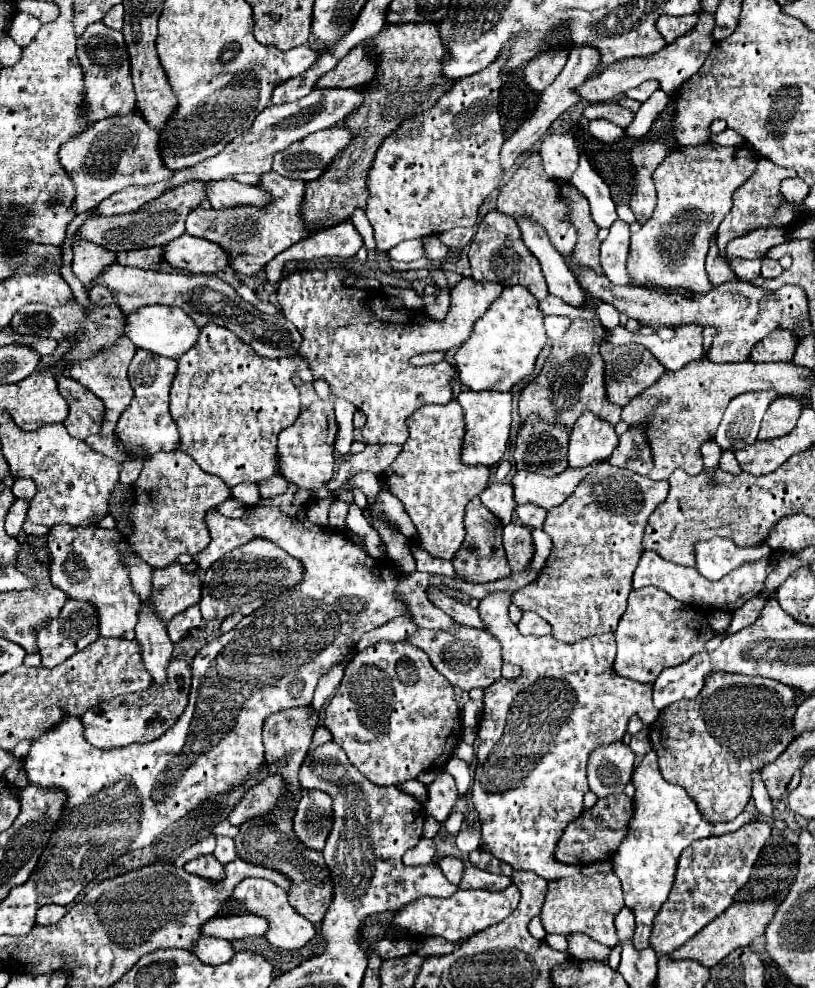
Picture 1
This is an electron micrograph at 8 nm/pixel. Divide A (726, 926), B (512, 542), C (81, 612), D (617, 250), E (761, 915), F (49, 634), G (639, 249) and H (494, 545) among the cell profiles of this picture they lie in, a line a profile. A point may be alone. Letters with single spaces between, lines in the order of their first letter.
A E
B
C F
D
G
H

